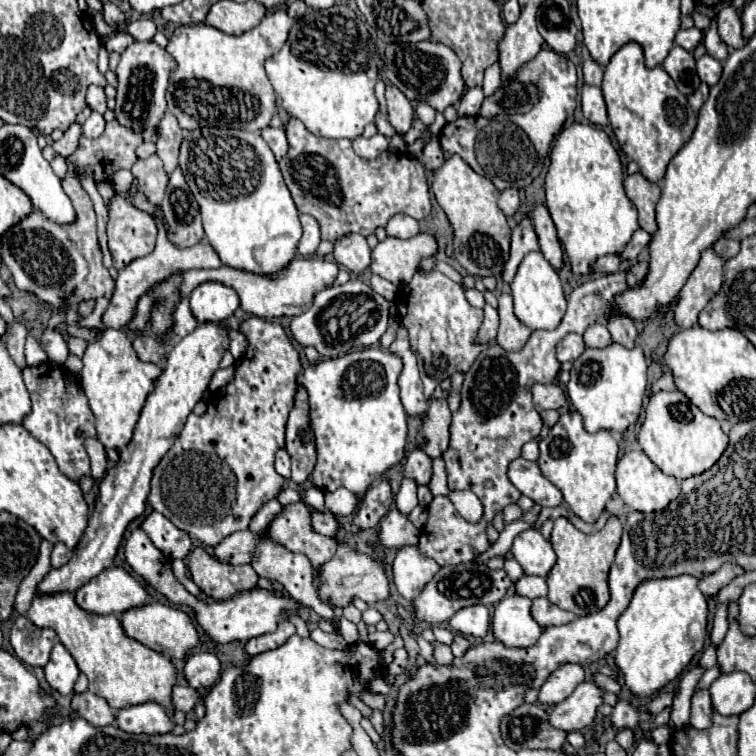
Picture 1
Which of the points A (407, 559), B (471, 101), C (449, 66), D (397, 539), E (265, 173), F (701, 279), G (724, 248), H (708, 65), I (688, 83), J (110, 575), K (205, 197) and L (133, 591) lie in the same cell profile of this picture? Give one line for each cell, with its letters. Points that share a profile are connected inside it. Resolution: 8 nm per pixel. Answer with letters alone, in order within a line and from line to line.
A
B
C
D
E K
F
G
H
I
J L

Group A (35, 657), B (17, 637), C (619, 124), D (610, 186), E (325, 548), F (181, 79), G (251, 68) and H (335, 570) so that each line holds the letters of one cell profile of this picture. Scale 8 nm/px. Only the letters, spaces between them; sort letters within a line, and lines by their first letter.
A B
C
D
E
F G
H

